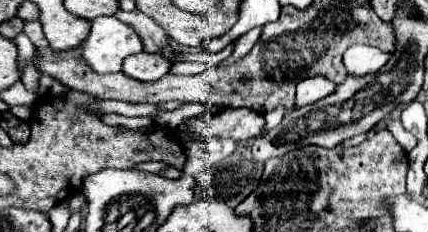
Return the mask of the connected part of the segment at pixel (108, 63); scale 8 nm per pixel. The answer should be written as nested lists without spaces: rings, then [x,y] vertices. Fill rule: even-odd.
[[[116,16],[92,20],[92,30],[82,44],[86,64],[98,74],[120,72],[122,62],[130,54],[142,50],[142,40],[130,24],[120,22]]]

